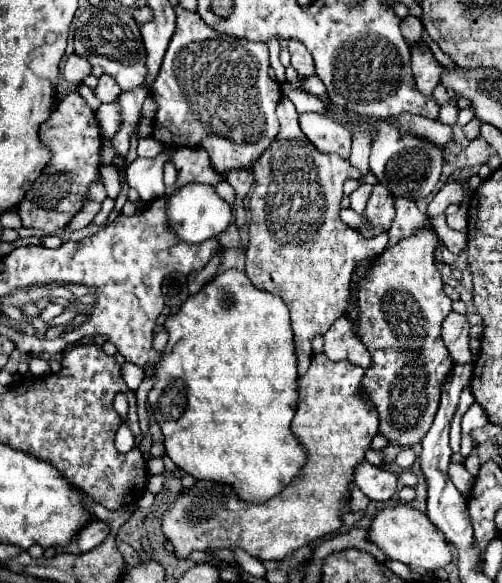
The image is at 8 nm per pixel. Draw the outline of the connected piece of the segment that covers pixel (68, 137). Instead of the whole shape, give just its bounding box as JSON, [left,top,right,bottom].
[16,93,100,235]

